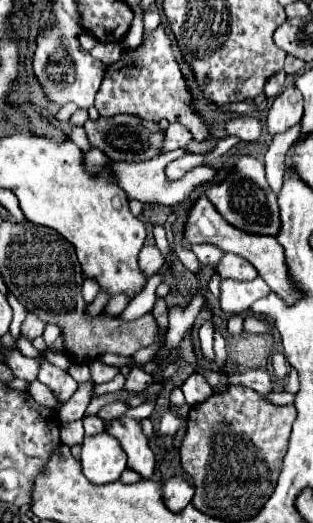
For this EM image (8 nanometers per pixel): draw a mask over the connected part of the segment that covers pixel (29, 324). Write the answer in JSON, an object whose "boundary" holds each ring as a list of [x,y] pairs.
{"boundary":[[[27,313],[25,321],[21,325],[21,335],[31,341],[33,337],[39,337],[43,333],[43,329],[45,329],[45,323],[35,313]]]}

